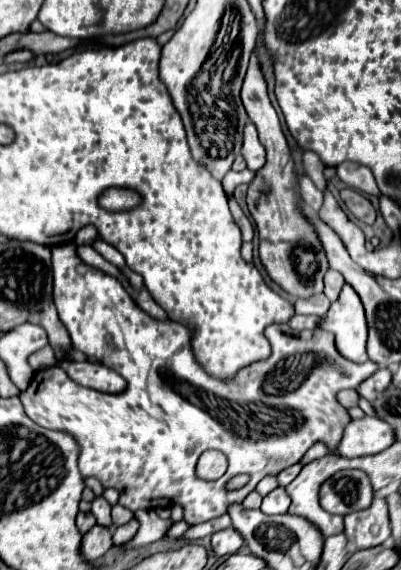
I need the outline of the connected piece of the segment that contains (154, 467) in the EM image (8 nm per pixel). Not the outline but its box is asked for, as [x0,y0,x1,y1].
[20,244,378,526]

